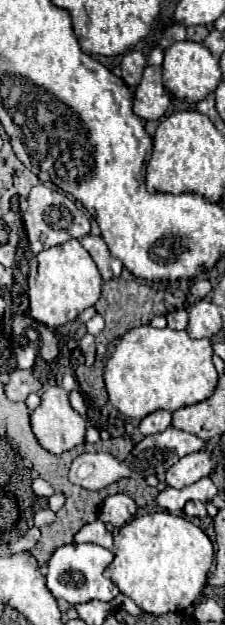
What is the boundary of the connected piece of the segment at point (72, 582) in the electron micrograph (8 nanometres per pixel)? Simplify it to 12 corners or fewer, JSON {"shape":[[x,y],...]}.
{"shape":[[92,543],[64,545],[46,587],[70,605],[120,595],[104,577],[114,555]]}

